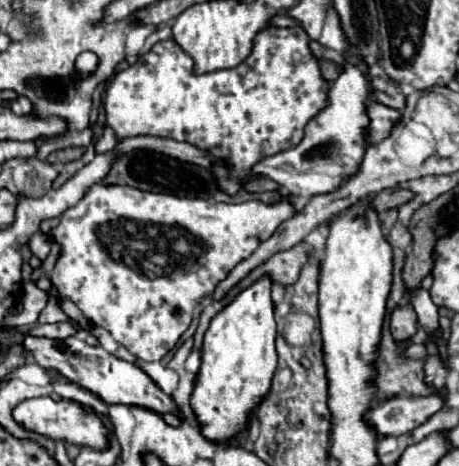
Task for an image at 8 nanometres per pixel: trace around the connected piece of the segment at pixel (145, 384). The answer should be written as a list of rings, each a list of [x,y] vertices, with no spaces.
[[[25,337],[23,341],[25,351],[29,359],[35,363],[43,365],[45,369],[55,369],[59,371],[65,379],[81,385],[83,389],[95,393],[101,397],[105,403],[123,403],[123,405],[139,405],[151,411],[157,411],[161,415],[165,413],[175,413],[181,419],[181,413],[177,407],[173,407],[173,399],[165,395],[145,371],[141,371],[135,363],[127,363],[123,359],[117,359],[115,355],[107,353],[103,347],[91,347],[85,341],[73,337],[67,337],[65,341],[51,341],[43,337]]]

